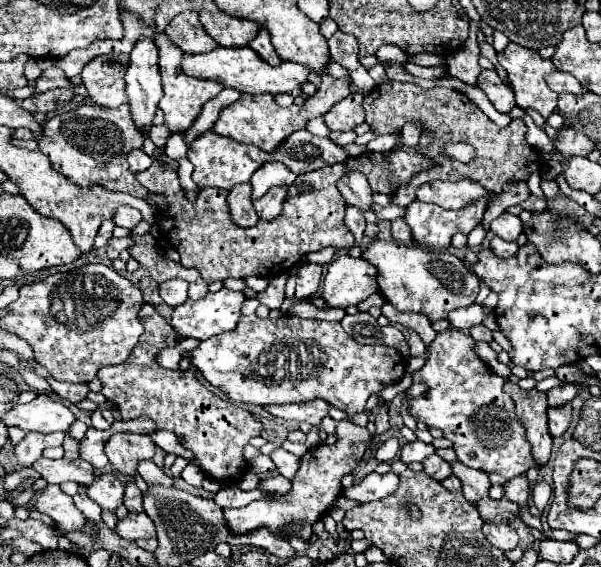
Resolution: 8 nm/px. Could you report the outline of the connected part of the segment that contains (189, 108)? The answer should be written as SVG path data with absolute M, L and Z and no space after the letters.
M165 32L155 34L155 44L159 46L159 68L161 68L161 78L163 78L163 98L159 102L159 108L165 114L165 126L169 128L169 132L183 134L185 130L191 128L191 124L199 116L199 110L203 108L203 104L209 102L211 98L215 98L223 90L223 86L219 82L199 80L199 78L191 78L191 76L183 74L183 70L179 66L183 52L177 46L173 46L173 42L165 36Z

